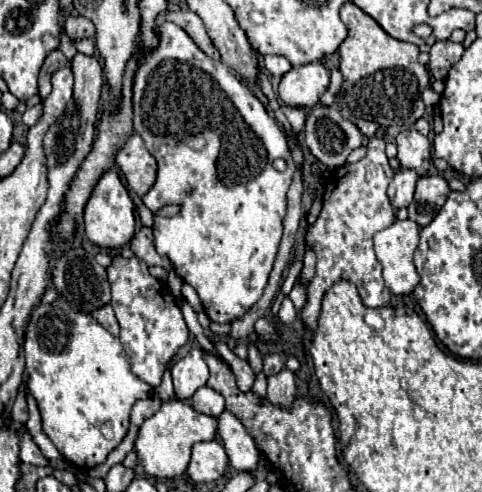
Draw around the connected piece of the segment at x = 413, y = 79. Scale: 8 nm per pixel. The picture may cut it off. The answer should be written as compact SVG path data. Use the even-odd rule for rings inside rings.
M346 2L340 10L340 18L348 28L348 36L346 40L340 44L338 52L340 52L340 72L344 76L342 88L336 94L336 104L338 110L344 118L364 118L364 120L372 120L376 124L380 124L382 128L388 128L392 124L398 126L406 126L410 128L418 118L424 116L424 104L422 104L422 84L430 84L428 80L428 70L418 62L418 46L410 44L410 42L400 42L396 38L392 38L390 34L386 34L382 30L382 26L368 16L366 12L362 12L354 2Z

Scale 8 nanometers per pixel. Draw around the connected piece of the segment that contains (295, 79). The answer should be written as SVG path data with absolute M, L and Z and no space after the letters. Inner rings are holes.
M310 62L286 72L278 94L288 106L312 108L320 102L330 83L330 70L322 62Z

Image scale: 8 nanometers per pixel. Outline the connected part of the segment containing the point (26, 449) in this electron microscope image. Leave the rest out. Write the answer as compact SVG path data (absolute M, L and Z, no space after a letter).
M16 432L20 438L20 460L26 464L36 464L36 466L48 466L48 460L42 456L40 448L34 444L28 432Z

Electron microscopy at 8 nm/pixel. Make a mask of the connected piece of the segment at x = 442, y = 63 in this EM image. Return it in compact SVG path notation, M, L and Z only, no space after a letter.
M440 40L430 48L430 62L428 62L428 70L436 80L444 80L450 66L456 64L460 60L460 56L464 54L464 46L456 44L452 40Z

